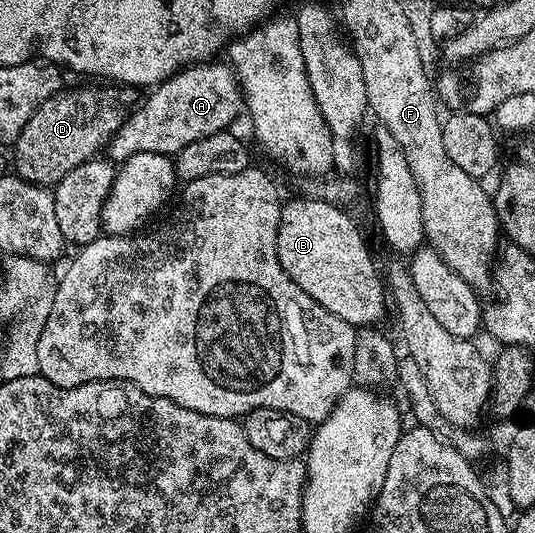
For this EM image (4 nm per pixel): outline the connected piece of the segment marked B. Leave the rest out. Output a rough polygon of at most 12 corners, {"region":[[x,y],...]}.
{"region":[[284,200],[285,275],[350,325],[383,317],[385,282],[346,208]]}

